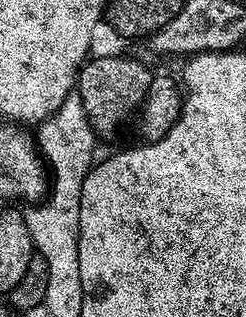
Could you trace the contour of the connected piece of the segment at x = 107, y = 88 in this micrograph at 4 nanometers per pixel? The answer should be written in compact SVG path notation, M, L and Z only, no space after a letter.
M97 55L88 58L80 67L77 90L84 102L85 113L92 129L96 133L102 133L117 130L131 114L132 118L142 108L153 71L139 59L126 59L123 55Z

